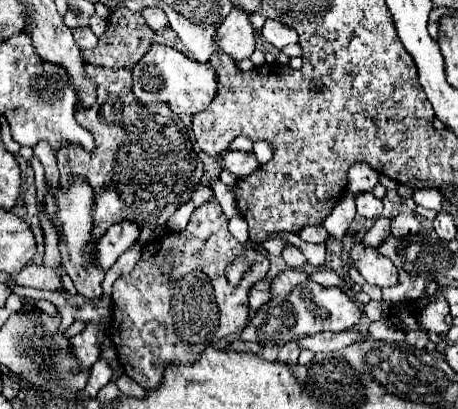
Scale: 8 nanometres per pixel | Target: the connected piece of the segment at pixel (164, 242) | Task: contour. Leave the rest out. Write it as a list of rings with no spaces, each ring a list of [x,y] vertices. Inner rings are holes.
[[[211,198],[209,204],[193,212],[185,230],[167,232],[151,240],[133,272],[117,278],[113,284],[113,320],[109,324],[109,336],[117,348],[117,358],[125,374],[137,380],[145,390],[157,390],[161,386],[163,372],[169,364],[193,364],[205,348],[225,350],[233,340],[239,340],[241,330],[247,326],[247,296],[251,286],[265,278],[269,260],[259,252],[245,250],[227,230],[227,222],[229,220],[221,212],[217,200]],[[239,256],[247,256],[251,266],[245,272],[243,282],[231,286],[225,270]]]

